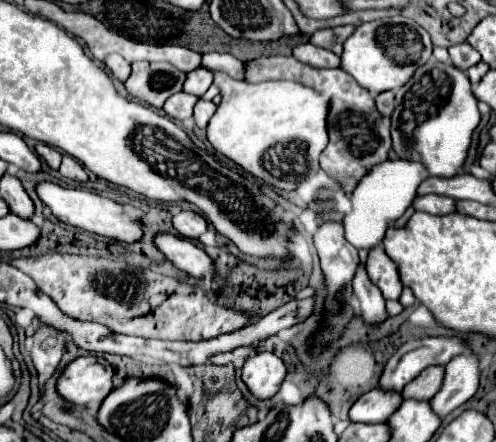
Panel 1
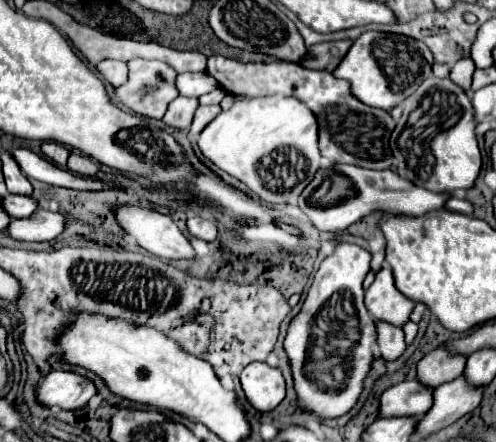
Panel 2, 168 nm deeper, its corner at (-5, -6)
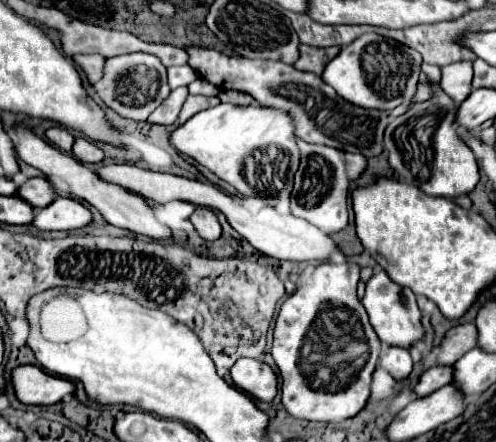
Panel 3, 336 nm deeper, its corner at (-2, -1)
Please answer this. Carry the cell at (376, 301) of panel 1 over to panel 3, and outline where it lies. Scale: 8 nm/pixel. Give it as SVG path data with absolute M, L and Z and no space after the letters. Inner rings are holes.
M387 345L385 353L381 355L379 359L381 367L385 371L389 371L395 379L405 379L409 377L411 369L413 369L413 359L409 355L407 349L401 349L401 347L395 347L395 345Z

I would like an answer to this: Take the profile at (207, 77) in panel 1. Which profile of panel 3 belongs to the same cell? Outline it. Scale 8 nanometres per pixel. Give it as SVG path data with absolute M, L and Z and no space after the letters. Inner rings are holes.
M181 65L181 67L169 67L167 69L169 75L169 87L177 89L181 85L189 85L197 79L197 73L189 67L189 65Z

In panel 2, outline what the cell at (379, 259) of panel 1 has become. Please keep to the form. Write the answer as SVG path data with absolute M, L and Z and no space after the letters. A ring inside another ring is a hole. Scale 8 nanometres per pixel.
M382 266L372 286L366 290L366 308L376 320L402 328L410 320L414 302L396 290L390 266Z

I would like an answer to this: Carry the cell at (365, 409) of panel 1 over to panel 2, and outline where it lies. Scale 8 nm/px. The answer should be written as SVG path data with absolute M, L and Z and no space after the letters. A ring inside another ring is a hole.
M404 380L382 394L380 416L422 416L432 406L432 392L434 388L428 388L418 380Z

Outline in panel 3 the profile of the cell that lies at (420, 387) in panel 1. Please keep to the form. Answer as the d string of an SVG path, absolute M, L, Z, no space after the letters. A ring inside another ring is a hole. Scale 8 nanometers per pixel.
M463 323L447 331L439 345L437 365L453 365L467 351L477 347L477 327L473 323Z

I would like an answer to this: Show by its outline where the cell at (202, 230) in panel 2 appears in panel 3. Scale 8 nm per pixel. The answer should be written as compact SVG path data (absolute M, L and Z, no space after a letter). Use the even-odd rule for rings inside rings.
M197 207L191 215L191 223L195 225L197 233L205 239L205 241L215 241L221 235L221 225L215 217L215 213L211 209L205 207Z

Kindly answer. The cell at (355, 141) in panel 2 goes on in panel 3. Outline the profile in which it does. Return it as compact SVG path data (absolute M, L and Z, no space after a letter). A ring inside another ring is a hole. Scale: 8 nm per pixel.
M187 49L187 53L189 65L209 83L215 85L215 75L219 75L223 89L247 93L259 105L269 105L293 113L295 133L303 141L333 147L347 153L361 153L365 157L377 157L383 151L383 131L389 123L387 111L349 105L349 101L337 97L335 89L327 85L319 75L299 71L283 61L227 57L215 49Z

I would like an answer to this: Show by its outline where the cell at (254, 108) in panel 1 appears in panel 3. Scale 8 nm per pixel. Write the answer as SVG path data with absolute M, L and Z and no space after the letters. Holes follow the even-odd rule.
M219 103L177 127L171 135L171 143L177 151L193 157L217 177L233 185L241 195L261 199L289 197L293 175L301 161L301 151L295 141L295 119L291 113L275 107Z

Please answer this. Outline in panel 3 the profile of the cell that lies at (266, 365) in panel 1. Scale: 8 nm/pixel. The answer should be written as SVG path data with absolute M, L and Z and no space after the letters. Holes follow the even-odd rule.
M239 359L231 369L233 383L259 401L273 401L277 395L275 371L257 359Z

